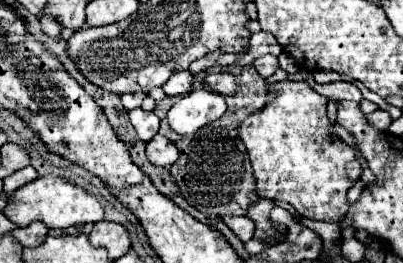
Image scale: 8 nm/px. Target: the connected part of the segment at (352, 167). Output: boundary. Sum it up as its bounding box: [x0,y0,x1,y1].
[240,81,362,221]

